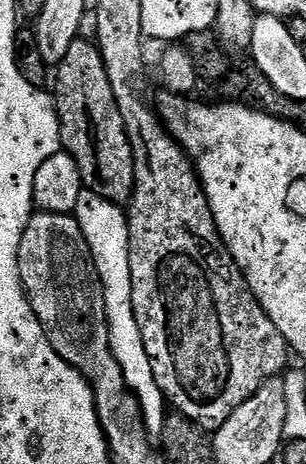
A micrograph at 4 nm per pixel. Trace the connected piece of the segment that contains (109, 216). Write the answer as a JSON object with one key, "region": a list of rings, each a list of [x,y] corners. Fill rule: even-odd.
{"region":[[[83,190],[80,202],[76,202],[73,217],[78,221],[81,233],[92,250],[92,258],[98,267],[98,276],[106,291],[110,317],[110,348],[118,357],[118,365],[126,379],[126,386],[139,398],[162,396],[160,386],[152,374],[152,362],[148,362],[148,350],[144,350],[144,338],[140,338],[140,326],[136,326],[136,314],[132,310],[132,270],[128,270],[128,222],[121,207],[105,200],[100,194]]]}

